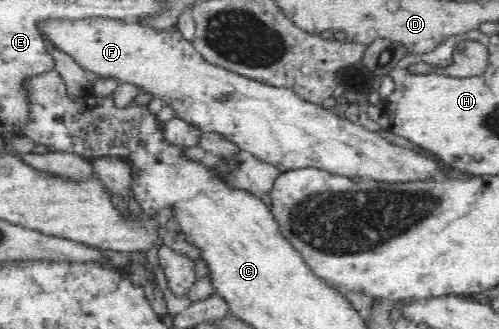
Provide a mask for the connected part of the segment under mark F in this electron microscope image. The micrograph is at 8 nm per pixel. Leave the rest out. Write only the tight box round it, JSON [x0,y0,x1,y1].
[39,18,444,182]

